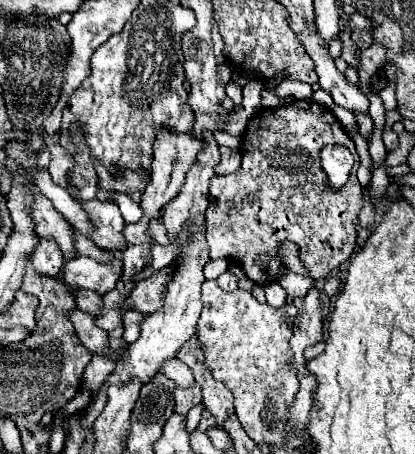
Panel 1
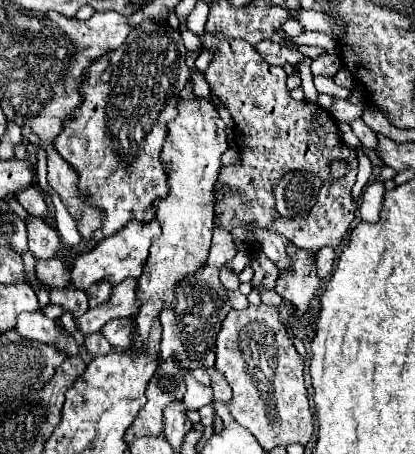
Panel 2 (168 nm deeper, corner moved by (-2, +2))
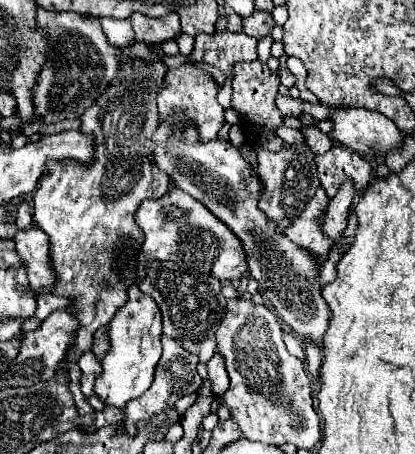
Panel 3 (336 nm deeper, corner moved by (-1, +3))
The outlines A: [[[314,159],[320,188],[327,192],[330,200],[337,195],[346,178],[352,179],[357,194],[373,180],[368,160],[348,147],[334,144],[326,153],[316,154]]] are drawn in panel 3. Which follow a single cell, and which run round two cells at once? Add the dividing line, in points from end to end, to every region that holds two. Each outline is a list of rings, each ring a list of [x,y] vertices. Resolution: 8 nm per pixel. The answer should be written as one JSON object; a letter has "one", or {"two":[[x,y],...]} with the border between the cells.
{"A":"one"}

